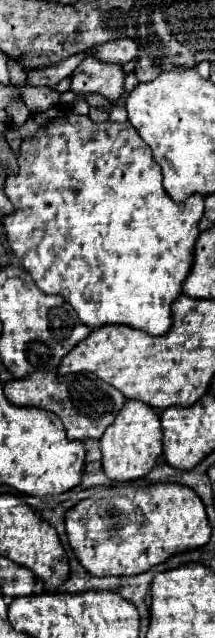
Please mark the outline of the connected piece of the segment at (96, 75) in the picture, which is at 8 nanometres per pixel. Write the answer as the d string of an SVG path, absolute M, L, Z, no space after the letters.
M86 57L72 73L72 91L76 93L100 93L110 101L122 95L124 71L122 65L104 65L96 57Z

